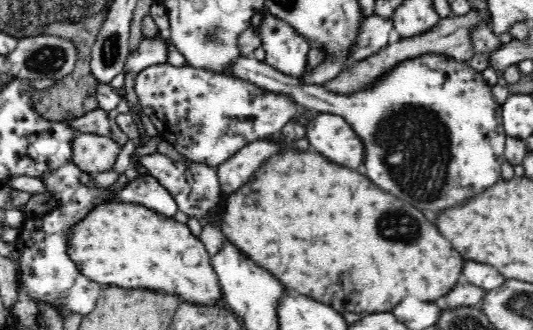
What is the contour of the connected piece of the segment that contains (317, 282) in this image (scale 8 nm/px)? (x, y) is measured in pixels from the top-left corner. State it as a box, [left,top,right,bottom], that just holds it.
[219,149,464,314]

